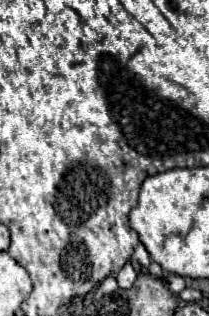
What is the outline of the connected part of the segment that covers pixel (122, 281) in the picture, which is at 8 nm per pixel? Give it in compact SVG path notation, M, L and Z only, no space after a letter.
M128 263L126 267L122 267L118 273L116 273L116 281L118 281L118 287L120 289L130 289L132 283L136 279L136 269L132 263Z

